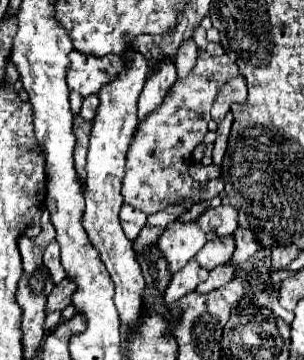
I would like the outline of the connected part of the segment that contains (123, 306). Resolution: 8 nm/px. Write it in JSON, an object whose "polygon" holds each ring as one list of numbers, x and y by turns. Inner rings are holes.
{"polygon":[[134,55,132,67,124,67,124,71,118,75,116,81,108,83,104,91,100,91,100,107,96,113,96,119,92,123,92,135,90,135,90,149,86,157,86,179,84,179,84,197,86,197,86,209,82,215,82,225,92,241,92,245,98,249,102,263,106,265,114,285,114,303,118,307,122,323,132,331,144,313,144,277,140,271,140,265,136,261,136,253,132,251,132,241,124,235,118,219,118,211,124,205,120,187,124,179,124,167,126,167,126,153,130,147,130,141,134,137,134,131,138,127,138,115,136,115,136,103,142,93,146,81,146,67,144,59,140,55]]}

